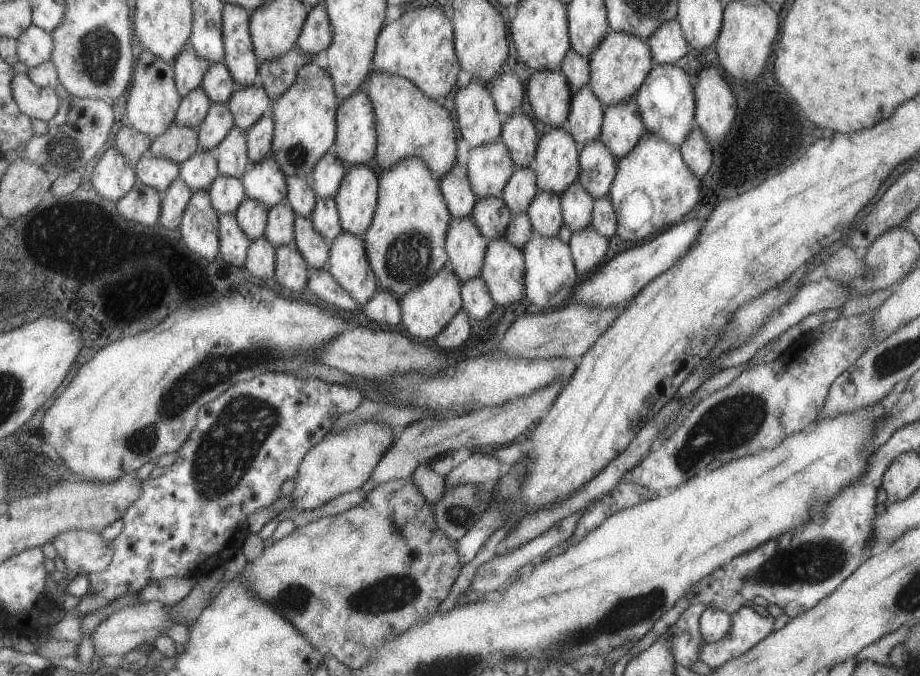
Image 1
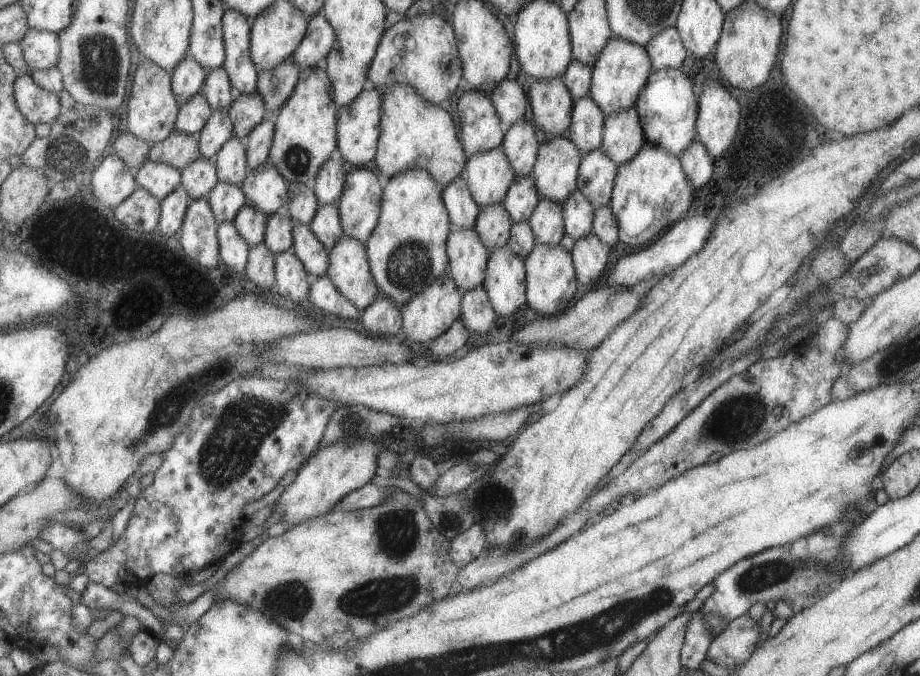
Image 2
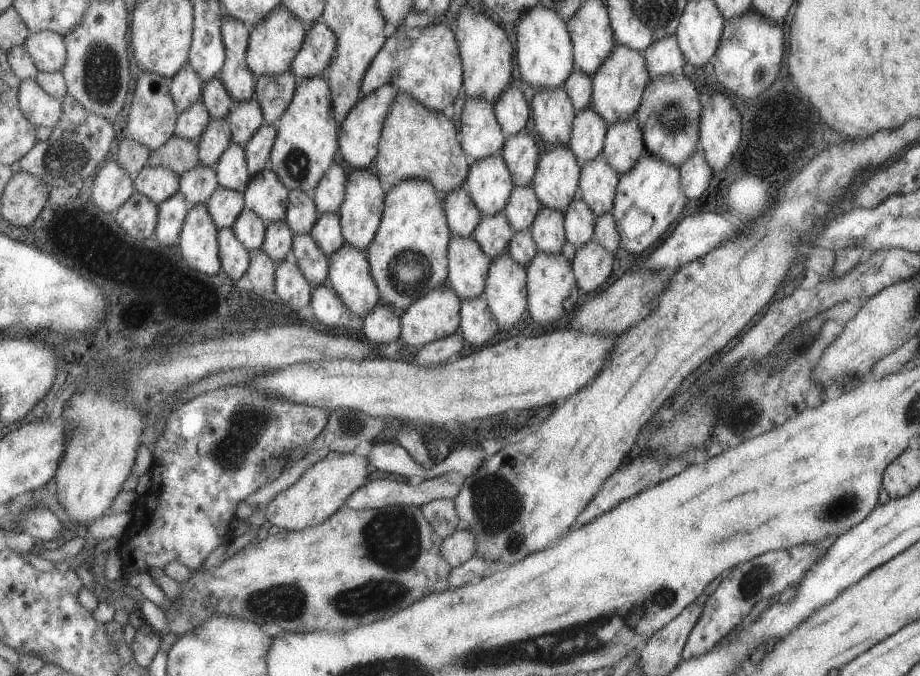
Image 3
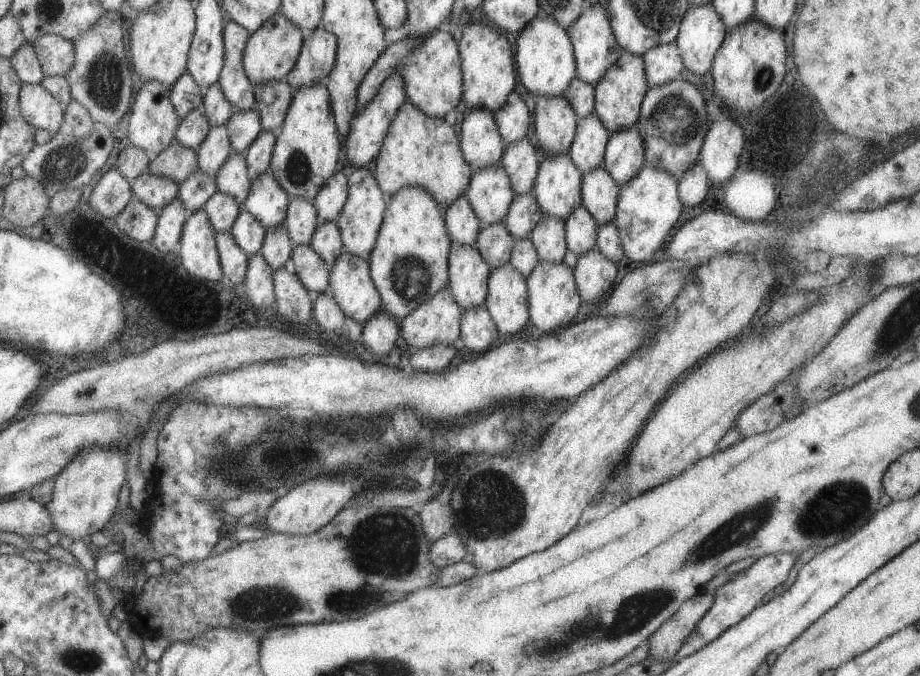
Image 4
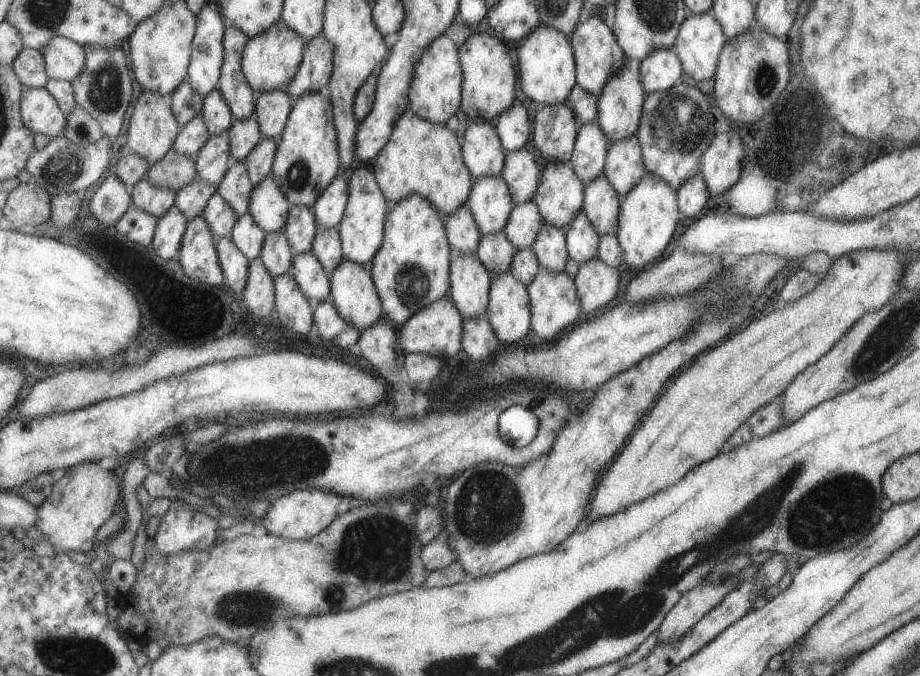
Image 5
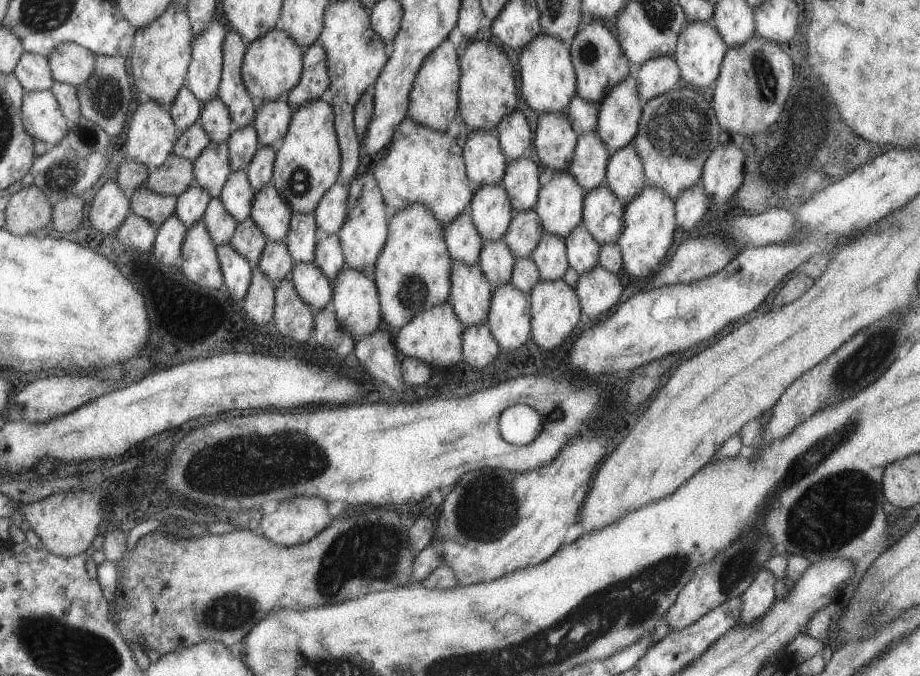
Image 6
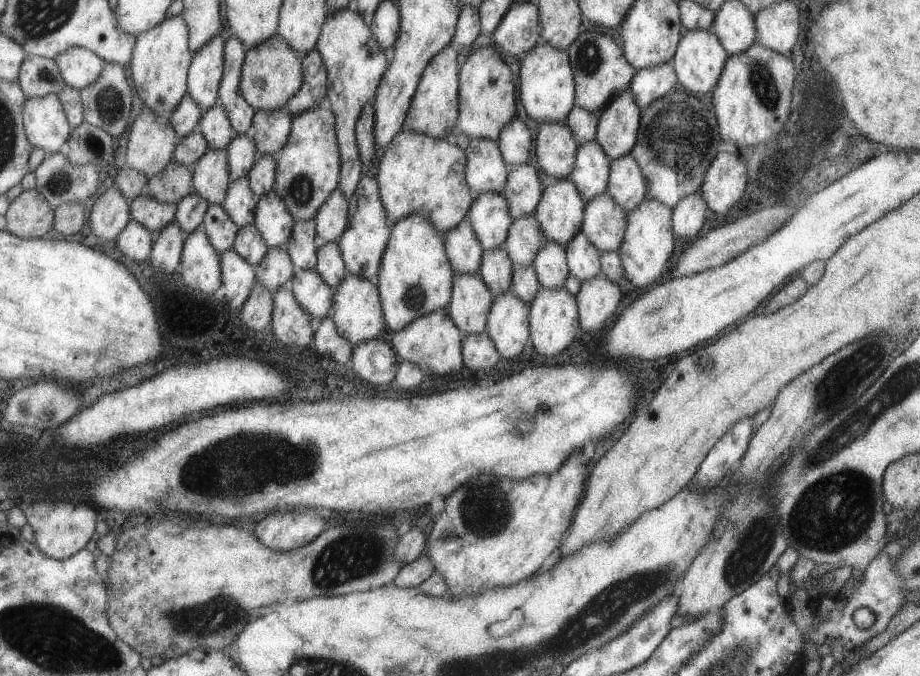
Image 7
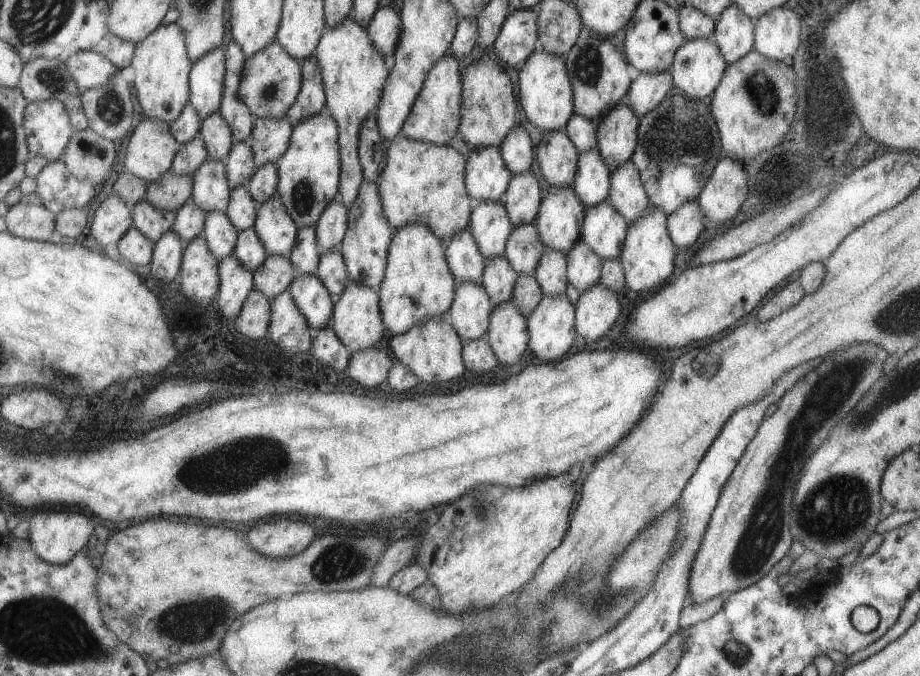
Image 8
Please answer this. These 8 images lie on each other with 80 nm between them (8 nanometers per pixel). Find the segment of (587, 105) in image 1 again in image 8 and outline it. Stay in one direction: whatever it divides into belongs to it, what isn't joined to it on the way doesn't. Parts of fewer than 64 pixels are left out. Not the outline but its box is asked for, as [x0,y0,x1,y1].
[571,146,610,209]

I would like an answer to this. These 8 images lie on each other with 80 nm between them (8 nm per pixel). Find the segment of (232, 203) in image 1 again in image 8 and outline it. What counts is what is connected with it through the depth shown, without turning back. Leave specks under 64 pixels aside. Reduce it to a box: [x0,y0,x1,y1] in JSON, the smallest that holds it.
[202,211,238,261]

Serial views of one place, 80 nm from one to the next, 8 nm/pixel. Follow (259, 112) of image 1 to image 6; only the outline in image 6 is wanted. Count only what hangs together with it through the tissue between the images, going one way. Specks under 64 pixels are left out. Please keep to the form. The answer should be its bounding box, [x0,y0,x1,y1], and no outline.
[227,122,258,170]

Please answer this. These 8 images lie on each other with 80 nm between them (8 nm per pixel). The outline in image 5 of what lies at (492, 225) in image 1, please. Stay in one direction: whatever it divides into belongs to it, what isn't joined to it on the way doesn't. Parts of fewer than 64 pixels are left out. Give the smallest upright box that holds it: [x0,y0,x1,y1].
[474,230,514,278]

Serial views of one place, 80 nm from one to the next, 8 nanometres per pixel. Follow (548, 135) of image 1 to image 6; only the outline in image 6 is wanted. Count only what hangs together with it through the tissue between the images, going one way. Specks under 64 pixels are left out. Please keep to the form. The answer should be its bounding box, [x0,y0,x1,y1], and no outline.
[533,171,585,239]

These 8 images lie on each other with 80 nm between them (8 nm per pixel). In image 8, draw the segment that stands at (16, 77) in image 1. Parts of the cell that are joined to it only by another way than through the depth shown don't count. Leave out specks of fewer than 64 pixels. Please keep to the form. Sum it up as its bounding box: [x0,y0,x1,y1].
[22,98,73,162]

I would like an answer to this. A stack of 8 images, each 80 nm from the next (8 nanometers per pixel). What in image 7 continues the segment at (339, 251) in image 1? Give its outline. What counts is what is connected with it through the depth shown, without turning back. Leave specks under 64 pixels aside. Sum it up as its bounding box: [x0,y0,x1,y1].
[329,272,386,348]

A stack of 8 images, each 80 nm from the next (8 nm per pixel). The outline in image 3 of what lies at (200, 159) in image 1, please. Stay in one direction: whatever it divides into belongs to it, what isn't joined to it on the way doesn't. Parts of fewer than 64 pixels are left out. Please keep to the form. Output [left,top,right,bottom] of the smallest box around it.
[178,163,218,206]

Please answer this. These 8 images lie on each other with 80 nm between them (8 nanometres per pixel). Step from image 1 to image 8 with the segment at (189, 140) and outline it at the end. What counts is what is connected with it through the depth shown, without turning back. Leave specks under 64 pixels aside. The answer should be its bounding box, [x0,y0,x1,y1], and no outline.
[145,170,192,212]

